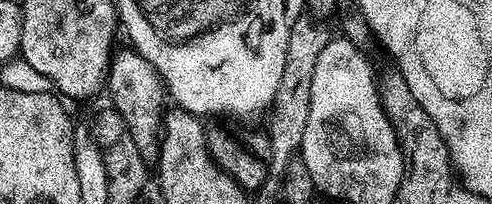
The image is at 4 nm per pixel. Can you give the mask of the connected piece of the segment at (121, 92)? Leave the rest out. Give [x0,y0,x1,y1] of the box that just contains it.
[104,47,168,159]

